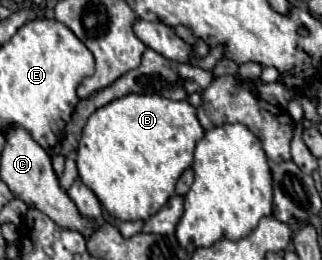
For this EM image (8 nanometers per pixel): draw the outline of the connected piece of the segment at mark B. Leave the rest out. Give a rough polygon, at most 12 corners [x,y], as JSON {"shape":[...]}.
{"shape":[[195,108],[95,110],[77,168],[117,220],[147,220],[203,138]]}

